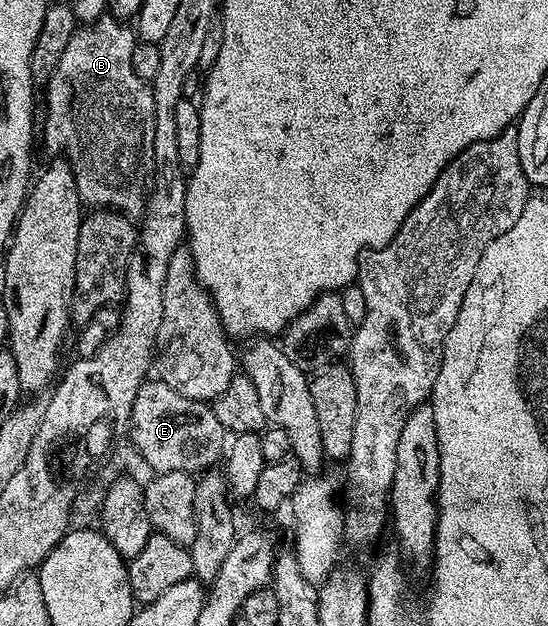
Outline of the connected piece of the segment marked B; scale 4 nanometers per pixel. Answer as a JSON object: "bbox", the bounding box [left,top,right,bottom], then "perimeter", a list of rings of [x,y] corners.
{"bbox":[40,16,156,216],"perimeter":[[[104,16],[95,22],[79,25],[78,29],[74,31],[72,40],[68,40],[68,48],[64,48],[64,52],[60,52],[60,60],[56,64],[52,76],[44,84],[44,90],[46,90],[46,131],[43,134],[41,131],[40,134],[41,141],[43,138],[47,148],[54,153],[51,155],[62,155],[65,161],[70,163],[72,172],[76,176],[76,188],[87,207],[117,210],[118,213],[127,216],[141,215],[145,211],[148,197],[148,179],[154,173],[154,137],[156,136],[151,83],[145,82],[140,76],[136,76],[136,68],[132,68],[132,52],[135,45],[135,31],[123,19]]]}

